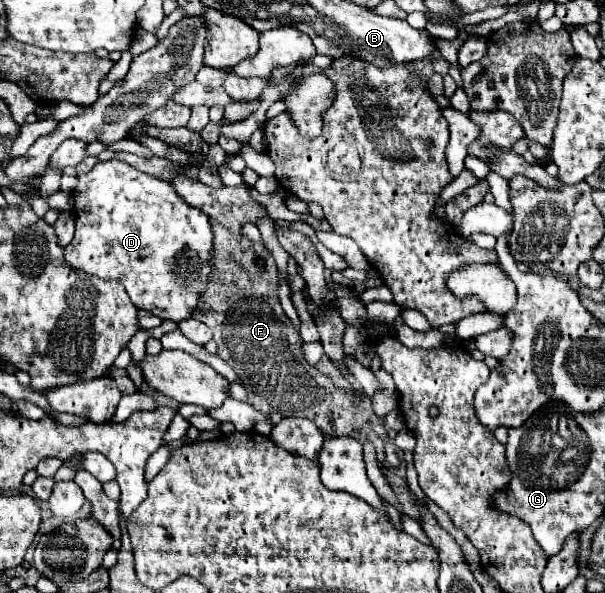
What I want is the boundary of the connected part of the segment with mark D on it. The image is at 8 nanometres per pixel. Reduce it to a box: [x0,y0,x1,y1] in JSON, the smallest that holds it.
[65,159,213,323]

